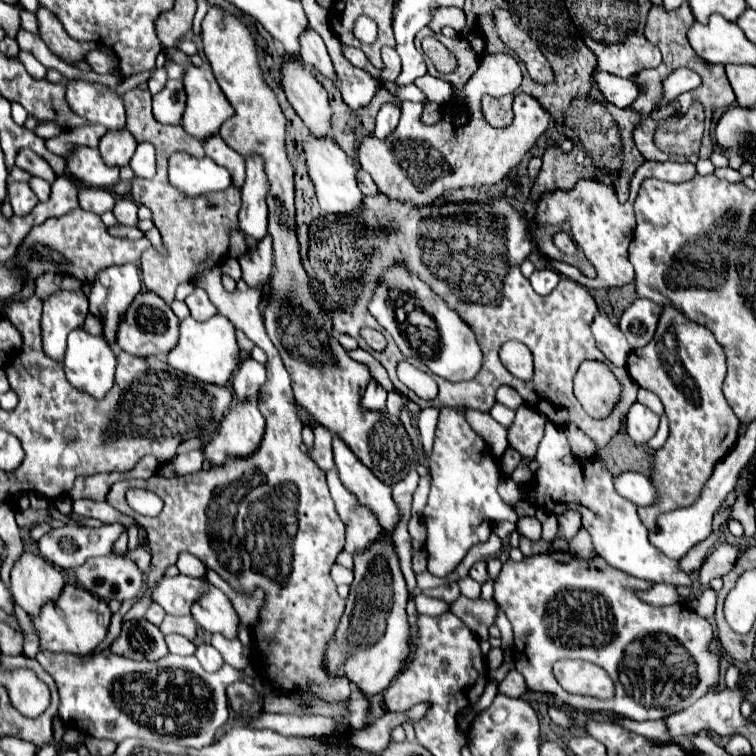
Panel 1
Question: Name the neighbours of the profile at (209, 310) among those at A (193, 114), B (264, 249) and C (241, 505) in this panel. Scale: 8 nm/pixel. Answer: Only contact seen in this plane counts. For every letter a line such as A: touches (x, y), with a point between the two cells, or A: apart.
A: apart
B: apart
C: touches (208, 296)

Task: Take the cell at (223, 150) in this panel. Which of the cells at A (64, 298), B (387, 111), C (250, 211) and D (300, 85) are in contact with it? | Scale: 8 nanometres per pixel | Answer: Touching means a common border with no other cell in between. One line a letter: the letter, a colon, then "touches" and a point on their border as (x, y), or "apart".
A: apart
B: apart
C: touches (245, 173)
D: apart

